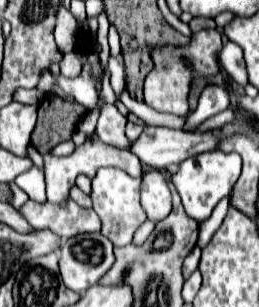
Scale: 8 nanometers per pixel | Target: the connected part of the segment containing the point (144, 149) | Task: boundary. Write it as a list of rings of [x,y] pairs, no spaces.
[[[237,122],[225,126],[223,130],[215,130],[215,132],[183,132],[183,130],[165,128],[165,126],[145,126],[141,136],[127,150],[133,152],[141,160],[141,164],[147,164],[147,166],[153,166],[157,170],[163,170],[165,166],[181,164],[183,160],[187,160],[189,156],[197,156],[199,152],[215,150],[221,136],[229,136],[229,134],[235,134],[235,132],[239,132]]]

